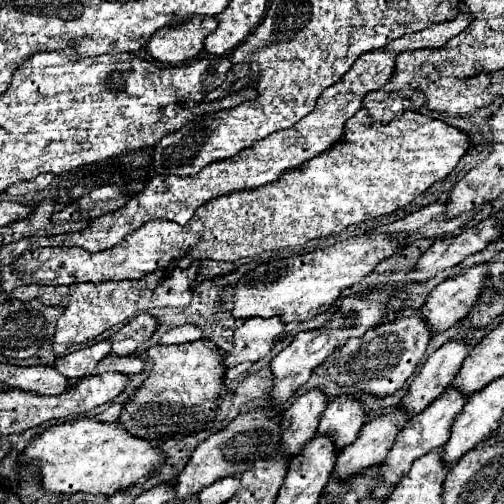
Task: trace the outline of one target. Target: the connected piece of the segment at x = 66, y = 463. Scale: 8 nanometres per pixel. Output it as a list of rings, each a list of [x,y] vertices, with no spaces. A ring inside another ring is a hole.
[[[79,418],[51,426],[37,436],[19,462],[37,462],[43,468],[43,488],[51,492],[75,494],[115,494],[133,484],[143,484],[157,468],[165,464],[167,456],[151,446],[151,442],[129,434],[121,424],[107,424],[93,418]]]

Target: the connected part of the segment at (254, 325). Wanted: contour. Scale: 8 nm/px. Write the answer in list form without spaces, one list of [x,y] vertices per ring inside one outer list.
[[[249,318],[235,330],[233,350],[225,358],[225,366],[257,362],[283,338],[287,338],[287,328],[279,318]]]

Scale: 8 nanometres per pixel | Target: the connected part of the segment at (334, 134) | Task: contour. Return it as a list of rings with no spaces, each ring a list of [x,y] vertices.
[[[459,4],[459,14],[453,22],[429,26],[427,30],[419,30],[419,32],[407,34],[399,40],[393,40],[391,44],[387,44],[387,48],[381,48],[379,52],[363,54],[361,58],[357,58],[353,62],[351,70],[337,84],[323,90],[323,94],[317,100],[315,110],[309,112],[305,118],[301,118],[295,126],[291,126],[287,130],[279,130],[279,132],[263,138],[261,142],[255,142],[251,148],[241,150],[231,160],[221,160],[221,162],[209,164],[207,168],[203,168],[203,172],[199,172],[199,176],[193,176],[193,178],[153,176],[145,184],[145,188],[137,196],[133,196],[123,208],[95,218],[87,228],[83,228],[75,234],[65,234],[65,246],[79,246],[87,252],[101,252],[101,250],[107,250],[107,248],[113,248],[115,244],[119,244],[123,240],[123,236],[131,234],[131,230],[135,230],[135,228],[141,228],[147,220],[159,218],[159,220],[171,220],[177,224],[187,224],[191,220],[195,208],[199,208],[201,204],[205,204],[213,198],[273,182],[287,168],[299,166],[299,164],[319,156],[331,144],[335,144],[335,140],[341,138],[345,122],[357,110],[361,110],[361,102],[363,102],[365,94],[383,88],[387,84],[387,80],[391,80],[393,70],[395,70],[395,58],[401,52],[417,50],[417,48],[441,48],[447,40],[451,40],[465,26],[469,26],[471,20],[473,20],[473,14],[469,12],[469,8],[465,4]]]

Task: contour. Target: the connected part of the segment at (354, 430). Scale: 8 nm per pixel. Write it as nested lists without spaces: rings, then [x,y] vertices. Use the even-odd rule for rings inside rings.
[[[339,396],[327,404],[325,412],[321,414],[317,432],[321,436],[329,436],[333,440],[333,446],[337,450],[343,450],[347,444],[359,438],[363,422],[365,416],[361,402],[351,396]]]

